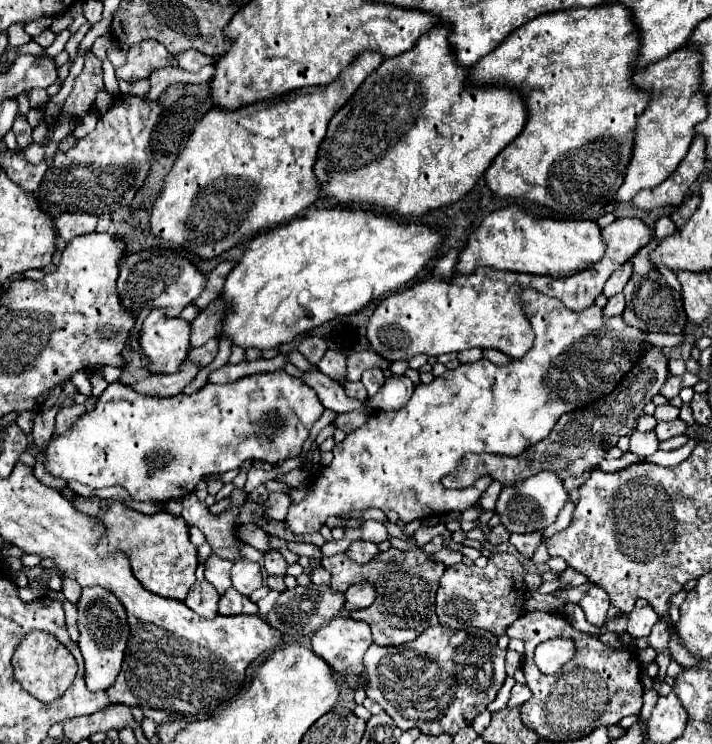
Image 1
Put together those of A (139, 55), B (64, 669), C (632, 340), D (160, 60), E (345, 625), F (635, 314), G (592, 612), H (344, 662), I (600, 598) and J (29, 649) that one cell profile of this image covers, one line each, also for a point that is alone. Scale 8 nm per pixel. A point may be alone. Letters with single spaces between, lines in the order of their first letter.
A D
B J
C
E H
F
G I

